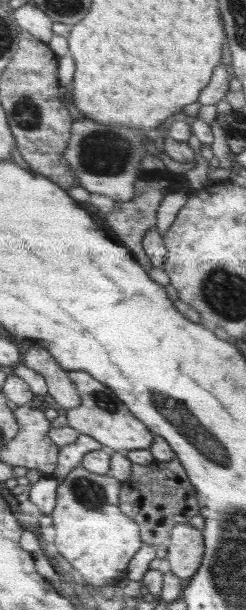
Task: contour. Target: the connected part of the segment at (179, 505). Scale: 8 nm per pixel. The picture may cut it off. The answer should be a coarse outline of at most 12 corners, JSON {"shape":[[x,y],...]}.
{"shape":[[177,459],[132,463],[118,506],[143,544],[201,512]]}

